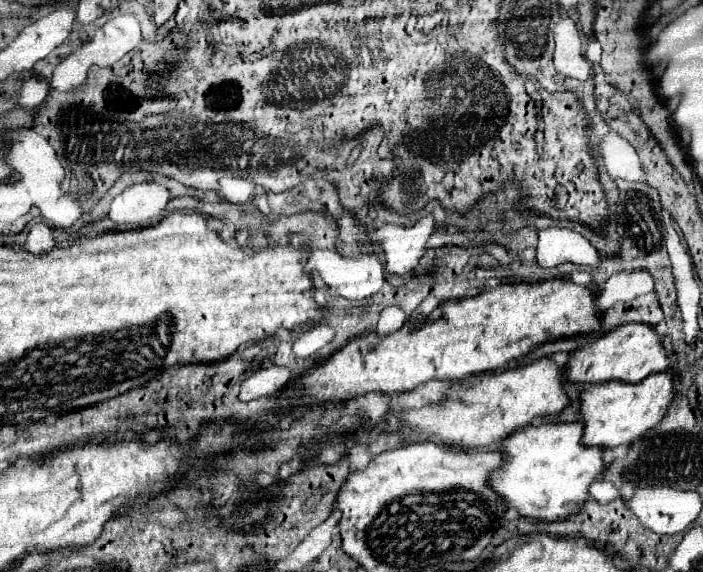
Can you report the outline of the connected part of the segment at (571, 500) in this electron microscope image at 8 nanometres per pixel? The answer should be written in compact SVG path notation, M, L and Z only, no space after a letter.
M547 422L533 424L519 432L513 432L501 450L507 454L507 462L491 474L491 486L499 496L505 498L509 508L519 510L521 516L535 518L539 522L555 522L569 516L575 516L577 510L589 500L589 486L603 476L607 470L605 464L605 448L601 446L585 446L581 444L583 422Z

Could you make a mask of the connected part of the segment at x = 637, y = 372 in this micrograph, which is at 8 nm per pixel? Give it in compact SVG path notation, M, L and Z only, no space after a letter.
M623 324L597 342L577 348L567 360L567 378L585 384L603 384L611 380L641 382L647 374L671 370L671 352L663 346L663 338L649 324Z

